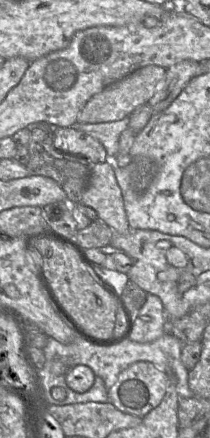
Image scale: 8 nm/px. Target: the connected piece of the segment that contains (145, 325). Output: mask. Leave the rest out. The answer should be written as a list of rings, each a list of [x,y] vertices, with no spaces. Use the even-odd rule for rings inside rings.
[[[148,293],[146,302],[135,319],[129,339],[149,343],[166,332],[166,313],[161,299]]]

